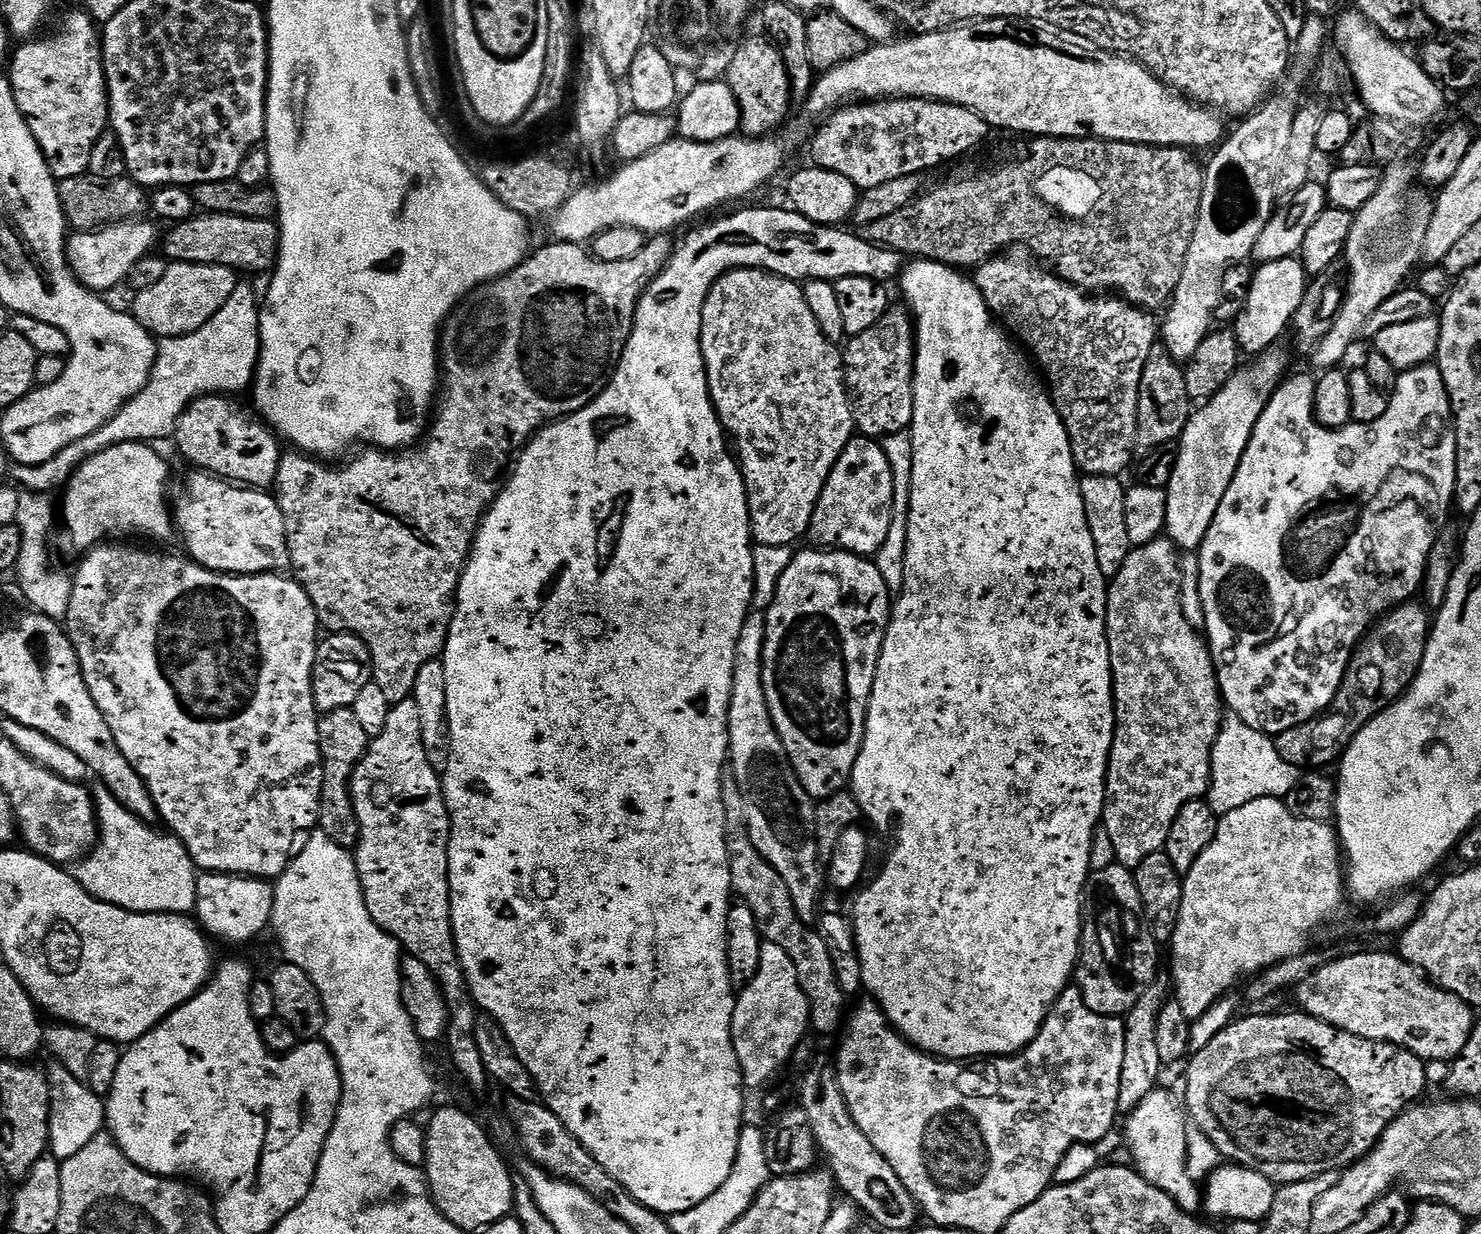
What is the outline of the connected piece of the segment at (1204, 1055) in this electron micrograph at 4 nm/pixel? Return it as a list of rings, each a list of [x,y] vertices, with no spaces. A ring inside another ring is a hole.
[[[1303,1010],[1295,1011],[1280,1012],[1277,1016],[1248,1016],[1245,1020],[1233,1019],[1232,1023],[1225,1026],[1214,1038],[1214,1042],[1210,1042],[1210,1046],[1191,1053],[1187,1061],[1188,1073],[1184,1076],[1185,1101],[1183,1100],[1183,1103],[1186,1105],[1187,1115],[1194,1128],[1214,1144],[1225,1161],[1254,1170],[1276,1186],[1302,1182],[1306,1178],[1314,1178],[1318,1174],[1327,1172],[1340,1172],[1367,1156],[1380,1135],[1388,1129],[1388,1125],[1405,1108],[1417,1103],[1423,1097],[1420,1095],[1423,1094],[1424,1083],[1428,1080],[1428,1072],[1424,1069],[1427,1068],[1425,1061],[1417,1058],[1410,1050],[1400,1048],[1397,1044],[1358,1038],[1346,1030],[1338,1030],[1318,1018],[1307,1016]]]

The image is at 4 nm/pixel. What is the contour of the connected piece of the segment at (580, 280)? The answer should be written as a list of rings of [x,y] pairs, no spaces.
[[[668,234],[653,235],[651,238],[645,239],[644,248],[638,250],[638,254],[634,254],[634,258],[625,258],[622,262],[602,262],[601,260],[595,259],[587,247],[578,244],[569,244],[567,242],[551,242],[552,244],[546,245],[545,248],[538,249],[537,252],[535,249],[535,251],[525,258],[519,266],[514,270],[510,270],[505,276],[500,276],[498,279],[490,281],[489,284],[482,284],[479,288],[475,288],[473,292],[468,293],[468,295],[465,296],[455,308],[453,308],[452,315],[448,317],[442,329],[442,388],[443,391],[446,390],[448,393],[446,393],[445,396],[443,393],[442,403],[439,405],[438,411],[435,415],[431,417],[430,427],[427,429],[426,435],[423,437],[422,443],[419,445],[419,448],[421,447],[420,452],[414,453],[413,456],[410,454],[411,451],[408,450],[400,450],[395,454],[389,454],[384,450],[364,450],[368,452],[362,453],[361,456],[354,457],[349,464],[344,464],[341,468],[331,468],[331,466],[328,465],[331,463],[325,462],[320,458],[313,458],[311,455],[305,454],[299,450],[288,450],[281,455],[280,470],[274,485],[274,495],[278,502],[278,506],[282,510],[282,518],[286,522],[288,549],[290,550],[290,558],[292,559],[290,565],[291,571],[296,571],[293,572],[295,579],[300,581],[300,585],[306,590],[310,602],[316,608],[318,613],[318,624],[321,629],[329,628],[327,631],[332,634],[337,632],[347,632],[348,635],[357,636],[362,642],[366,642],[366,646],[370,650],[370,658],[372,659],[372,680],[378,686],[382,686],[382,691],[386,693],[386,698],[392,705],[411,697],[412,691],[414,690],[414,682],[418,678],[418,670],[422,670],[422,666],[426,666],[426,662],[437,659],[437,657],[439,657],[444,651],[444,644],[448,640],[448,631],[452,625],[452,615],[456,613],[456,591],[460,589],[460,576],[464,573],[464,568],[468,565],[469,556],[472,555],[472,543],[476,541],[476,534],[480,531],[480,522],[484,518],[484,513],[487,512],[488,509],[492,507],[492,503],[499,498],[500,491],[503,490],[504,485],[508,482],[508,477],[510,475],[510,461],[517,454],[524,451],[525,444],[527,444],[528,441],[544,427],[544,425],[553,423],[557,420],[563,420],[566,416],[572,416],[578,410],[585,408],[587,404],[592,404],[596,401],[596,399],[598,399],[606,390],[606,386],[611,382],[614,378],[614,374],[618,370],[622,354],[628,345],[628,339],[632,333],[632,328],[636,324],[636,307],[639,306],[640,300],[644,296],[644,291],[646,291],[649,286],[651,286],[652,283],[663,274],[664,267],[672,261],[673,256],[676,254],[678,244],[677,241],[672,241],[672,238],[673,237]]]

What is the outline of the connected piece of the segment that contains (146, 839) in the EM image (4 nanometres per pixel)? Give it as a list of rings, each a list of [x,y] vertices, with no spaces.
[[[100,786],[97,789],[94,799],[98,839],[96,847],[75,865],[76,881],[95,900],[128,912],[191,913],[196,906],[198,869],[184,844],[175,834],[159,832],[149,821],[139,820],[107,788]]]

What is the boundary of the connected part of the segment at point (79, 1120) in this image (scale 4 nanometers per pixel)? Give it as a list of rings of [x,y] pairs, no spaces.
[[[59,1062],[47,1065],[48,1085],[50,1086],[50,1130],[48,1131],[48,1146],[51,1155],[63,1162],[74,1158],[90,1138],[106,1128],[106,1104],[97,1092],[87,1087],[81,1077],[70,1074],[66,1066]]]

